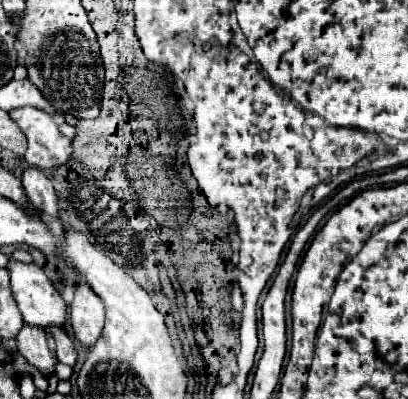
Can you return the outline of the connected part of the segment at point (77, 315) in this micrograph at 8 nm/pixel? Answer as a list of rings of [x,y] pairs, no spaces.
[[[78,283],[70,305],[70,321],[74,335],[84,345],[94,345],[104,327],[104,305],[86,283]]]

